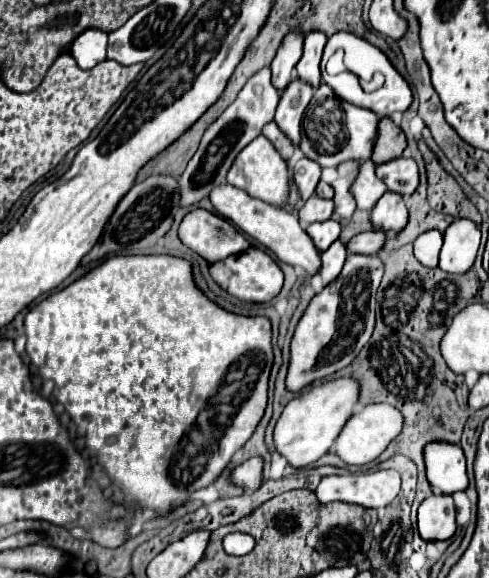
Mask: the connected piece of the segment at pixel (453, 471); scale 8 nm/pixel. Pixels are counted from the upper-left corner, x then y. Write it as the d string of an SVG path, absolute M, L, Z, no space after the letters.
M429 443L425 447L427 479L435 491L443 495L453 495L465 491L469 485L465 471L465 455L459 445L451 443Z

